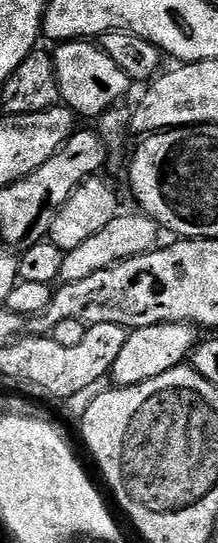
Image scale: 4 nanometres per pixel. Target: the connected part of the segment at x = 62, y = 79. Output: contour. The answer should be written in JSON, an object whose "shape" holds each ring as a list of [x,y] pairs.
{"shape":[[[66,40],[56,45],[51,55],[55,62],[55,74],[64,107],[70,108],[78,117],[102,116],[114,104],[122,103],[129,92],[131,81],[96,43],[89,40]]]}

